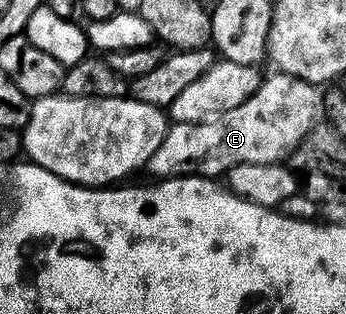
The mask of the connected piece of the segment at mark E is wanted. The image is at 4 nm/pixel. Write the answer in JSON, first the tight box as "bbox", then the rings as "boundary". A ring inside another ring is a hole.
{"bbox":[146,71,325,179],"boundary":[[[279,71],[273,77],[265,76],[261,80],[258,91],[246,99],[238,107],[213,116],[207,121],[177,121],[169,124],[162,143],[158,143],[158,151],[150,155],[146,169],[153,173],[153,178],[169,177],[206,177],[216,179],[227,174],[229,169],[238,167],[238,163],[270,163],[271,165],[291,158],[292,152],[302,143],[302,139],[314,126],[321,124],[325,116],[324,99],[321,90],[301,77],[291,77]]]}

